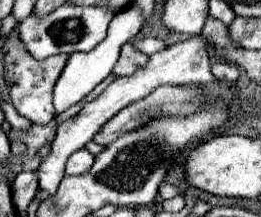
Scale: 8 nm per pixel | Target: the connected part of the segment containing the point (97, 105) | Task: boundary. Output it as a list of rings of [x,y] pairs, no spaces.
[[[195,35],[195,37],[189,37],[181,43],[175,43],[175,45],[169,45],[165,47],[163,51],[151,55],[149,63],[145,67],[141,67],[139,71],[135,71],[133,75],[129,77],[119,77],[115,79],[97,99],[93,99],[91,103],[85,105],[85,109],[63,121],[57,129],[57,137],[55,141],[51,143],[51,151],[49,155],[41,161],[39,169],[37,169],[37,177],[39,177],[39,187],[43,191],[49,193],[49,197],[53,197],[57,193],[57,187],[63,179],[63,171],[65,171],[65,163],[69,159],[71,153],[79,151],[81,147],[85,147],[85,143],[89,143],[93,139],[93,135],[115,115],[119,113],[123,107],[131,105],[133,101],[139,101],[143,97],[147,97],[151,91],[155,91],[157,87],[161,85],[199,85],[199,83],[211,83],[215,77],[211,73],[211,61],[209,61],[209,41],[203,37],[203,35]]]

